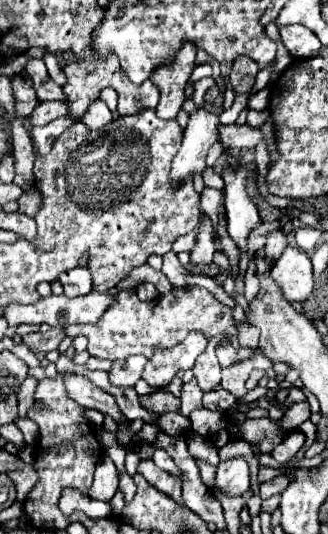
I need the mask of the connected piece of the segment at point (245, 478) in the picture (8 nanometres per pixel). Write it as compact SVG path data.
M237 456L237 458L231 458L227 462L219 462L215 486L219 490L223 490L227 496L245 494L251 488L247 460L243 456Z

